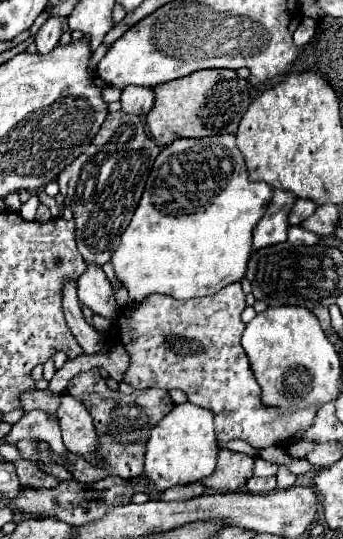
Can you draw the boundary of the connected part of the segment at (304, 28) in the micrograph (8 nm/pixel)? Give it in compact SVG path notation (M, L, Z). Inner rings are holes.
M303 18L301 24L299 24L299 28L297 28L295 34L293 34L295 42L297 42L299 46L303 46L303 44L307 44L313 36L315 36L315 22L313 22L311 18Z

